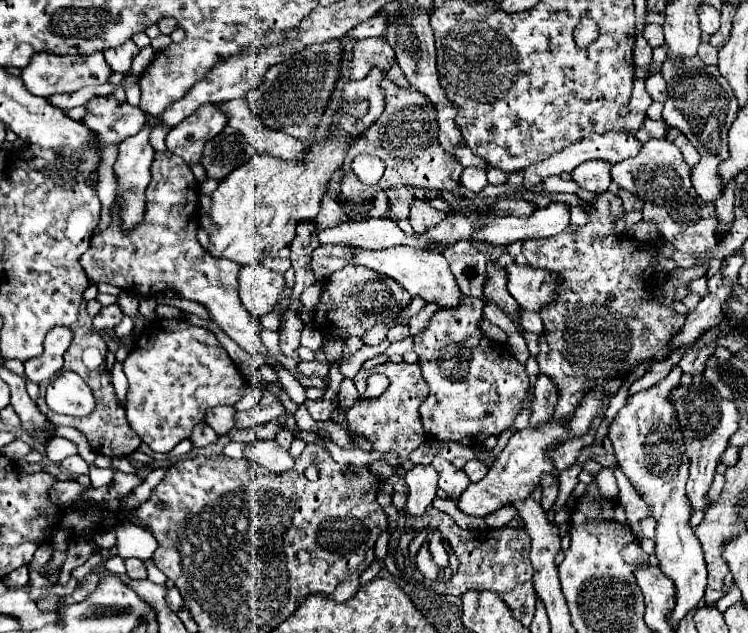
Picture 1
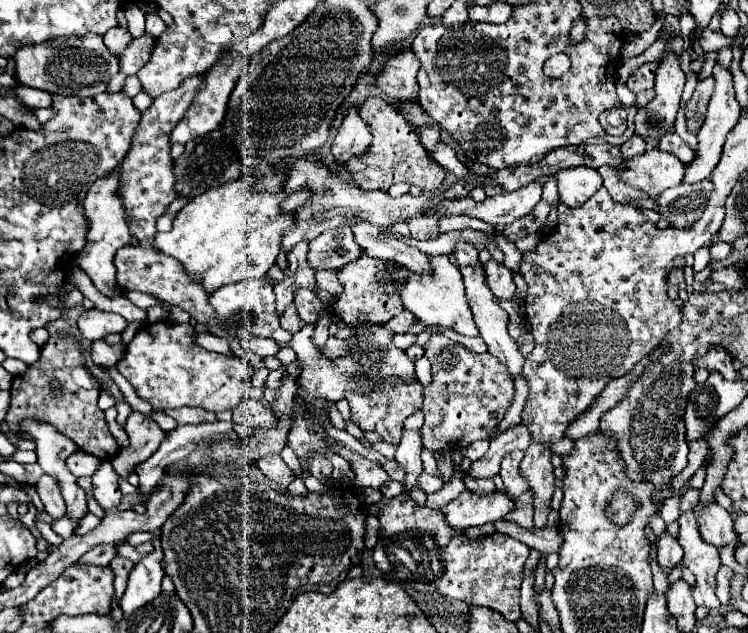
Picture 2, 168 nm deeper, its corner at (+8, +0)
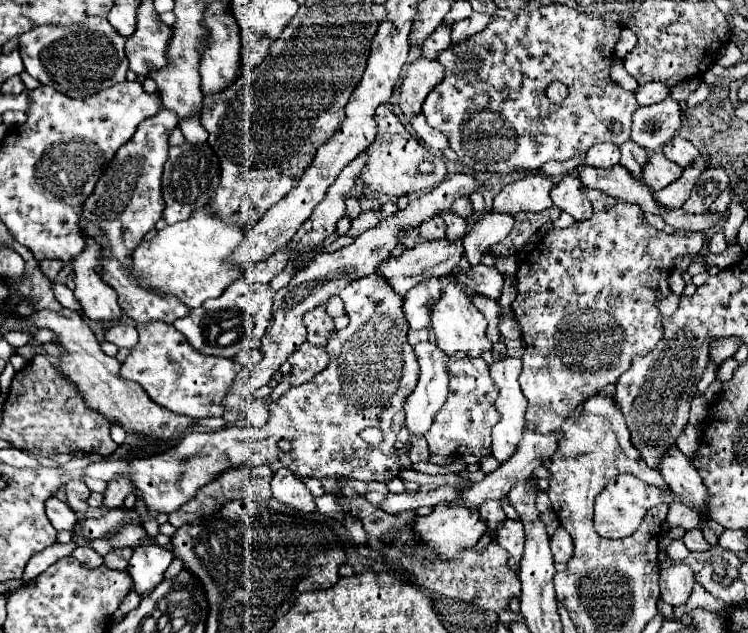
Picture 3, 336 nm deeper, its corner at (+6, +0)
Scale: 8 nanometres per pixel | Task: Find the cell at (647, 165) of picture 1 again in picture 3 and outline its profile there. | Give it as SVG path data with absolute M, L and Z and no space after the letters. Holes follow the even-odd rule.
M652 153L648 163L642 167L642 179L654 191L664 189L682 175L682 167L672 163L664 153Z

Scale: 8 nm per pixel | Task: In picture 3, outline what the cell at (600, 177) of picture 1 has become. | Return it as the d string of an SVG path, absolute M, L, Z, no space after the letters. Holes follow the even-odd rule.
M564 175L564 179L550 191L550 197L558 209L570 213L574 219L590 219L592 205L586 197L584 185L578 179L578 175Z

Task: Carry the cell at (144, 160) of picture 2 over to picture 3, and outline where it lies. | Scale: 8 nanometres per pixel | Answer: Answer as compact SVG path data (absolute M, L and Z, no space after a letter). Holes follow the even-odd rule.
M162 107L156 115L148 117L138 125L134 137L118 149L118 155L110 161L110 167L102 173L94 195L86 199L86 233L96 237L106 237L102 251L100 273L106 283L110 283L118 293L118 303L122 311L136 323L164 321L172 323L178 317L190 315L190 307L184 305L176 295L158 295L148 287L140 287L140 279L132 275L132 253L134 247L144 239L144 235L154 229L162 219L164 197L162 197L162 169L168 159L168 137L176 129L178 115Z

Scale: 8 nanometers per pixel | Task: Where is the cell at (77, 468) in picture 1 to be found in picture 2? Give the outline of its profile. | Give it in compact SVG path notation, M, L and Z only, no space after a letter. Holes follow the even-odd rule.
M44 473L44 475L38 479L38 483L36 483L36 493L40 495L40 501L42 501L44 509L46 509L46 513L48 513L54 521L60 519L60 517L64 517L66 507L64 507L64 499L62 499L62 495L60 495L60 487L58 487L58 483L56 483L54 477L50 477L50 475Z

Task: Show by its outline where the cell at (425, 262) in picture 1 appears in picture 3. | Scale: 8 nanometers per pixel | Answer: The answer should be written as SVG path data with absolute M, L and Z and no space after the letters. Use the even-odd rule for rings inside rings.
M450 281L440 293L440 297L432 303L430 319L432 319L432 329L436 333L436 345L446 355L462 351L470 357L480 357L482 351L492 349L492 343L486 339L486 319L482 319L482 313L466 299L466 293L460 291L456 281Z

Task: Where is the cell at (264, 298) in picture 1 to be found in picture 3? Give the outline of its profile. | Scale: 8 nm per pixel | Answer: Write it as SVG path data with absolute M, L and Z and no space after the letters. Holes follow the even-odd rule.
M246 277L236 279L218 299L206 301L202 307L194 309L188 317L176 319L174 327L194 345L198 351L206 355L222 355L236 357L244 349L258 349L260 341L272 321L272 301L276 291L270 283L254 283ZM222 333L232 333L232 343L222 347Z

